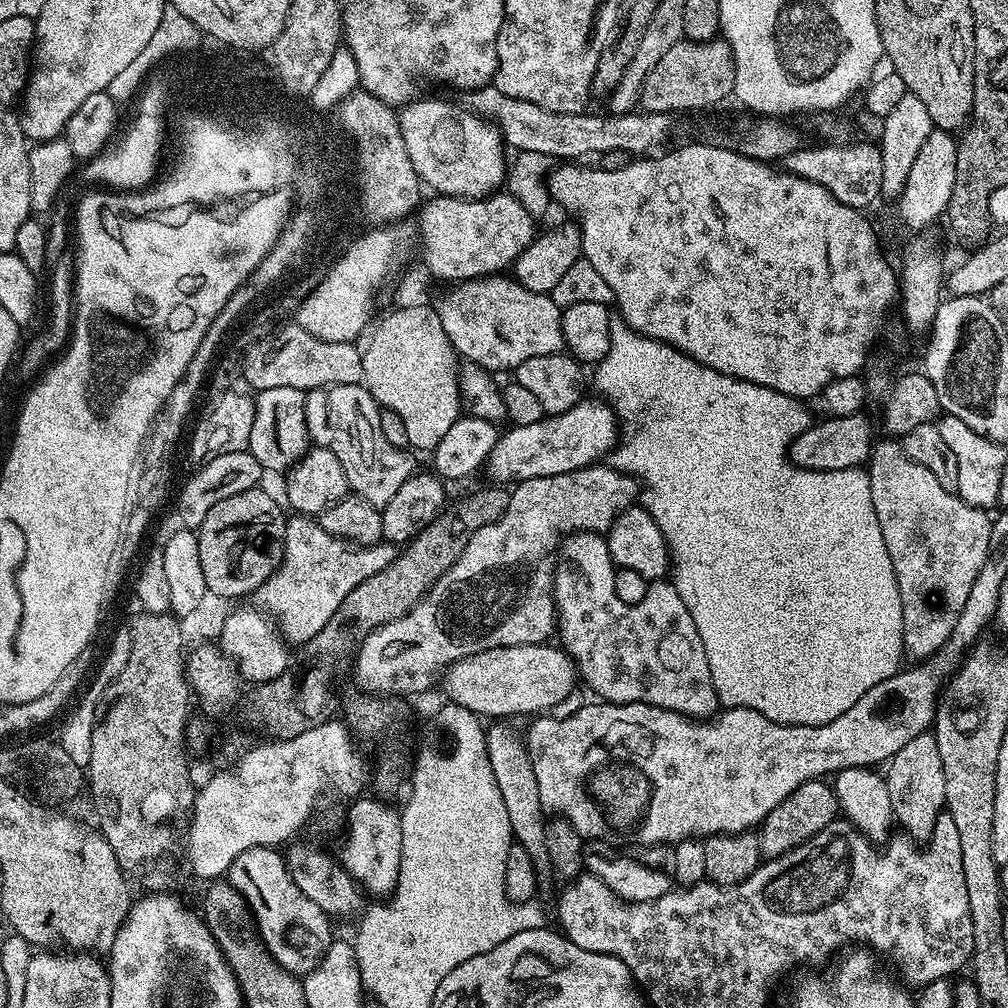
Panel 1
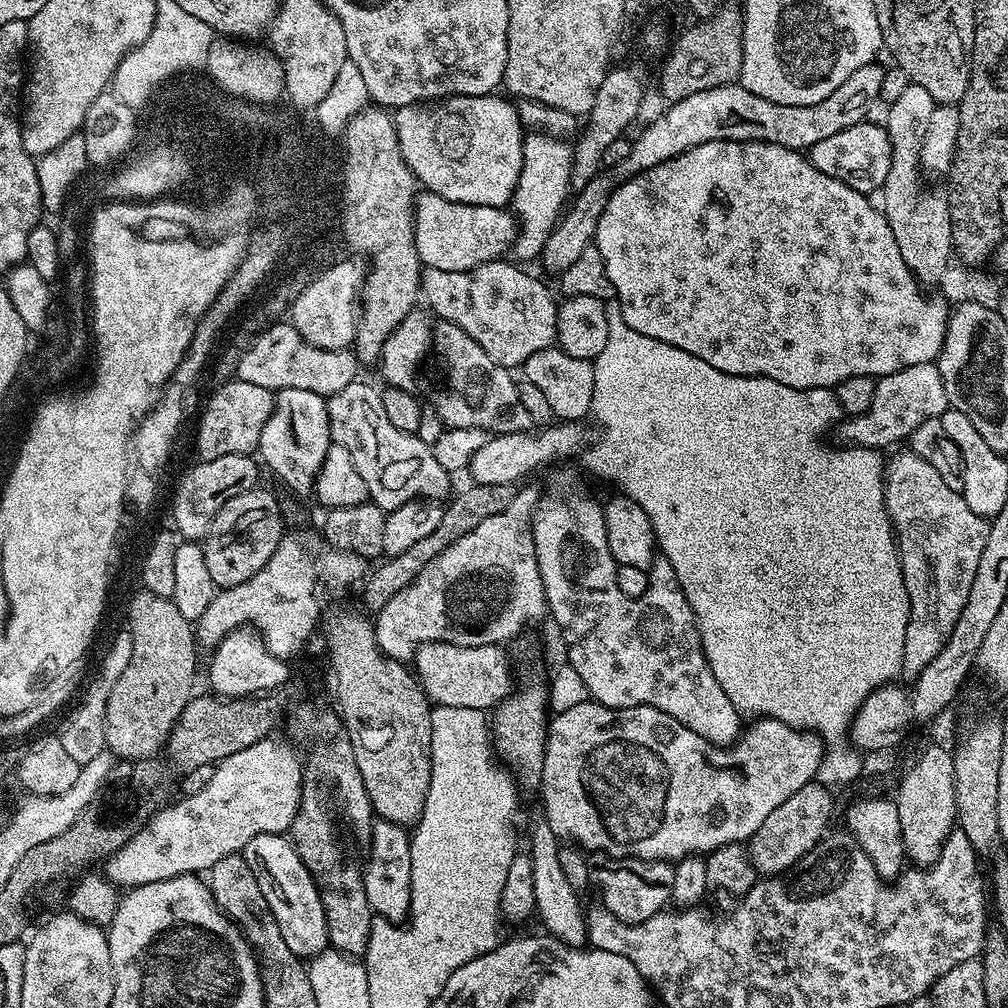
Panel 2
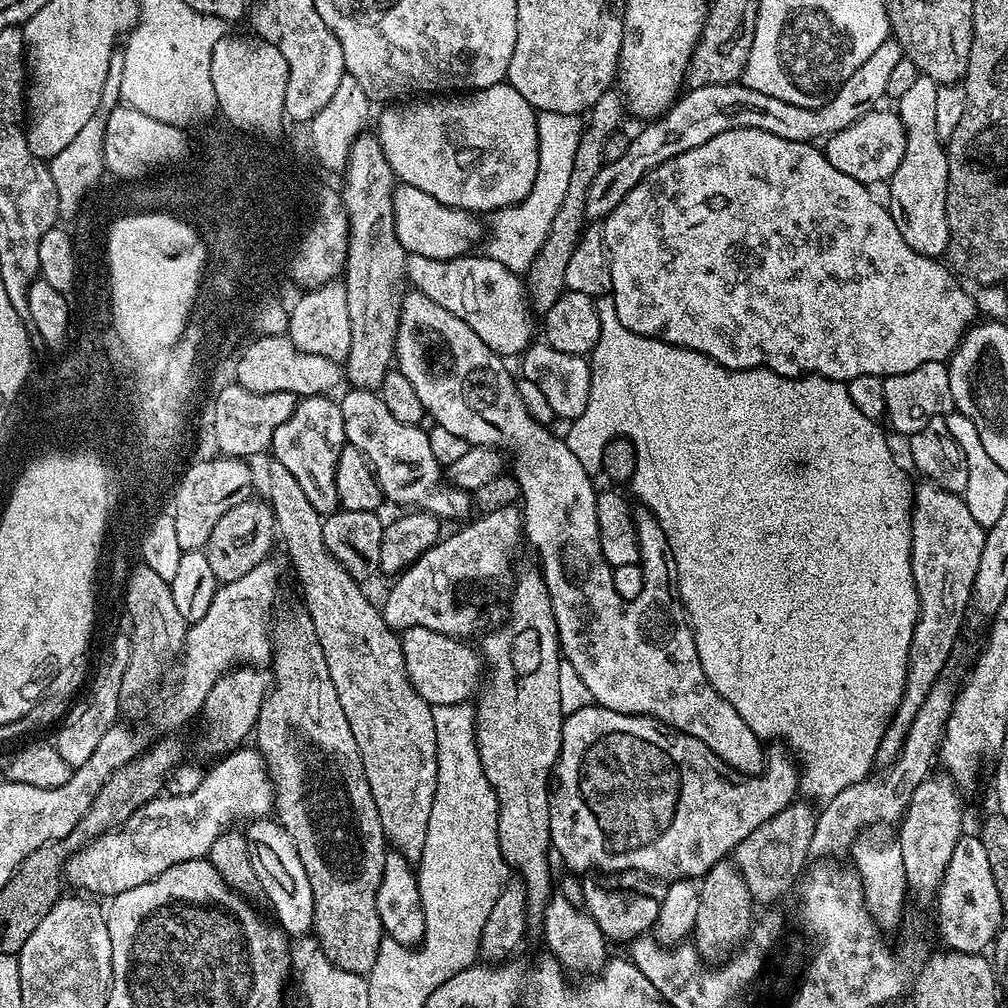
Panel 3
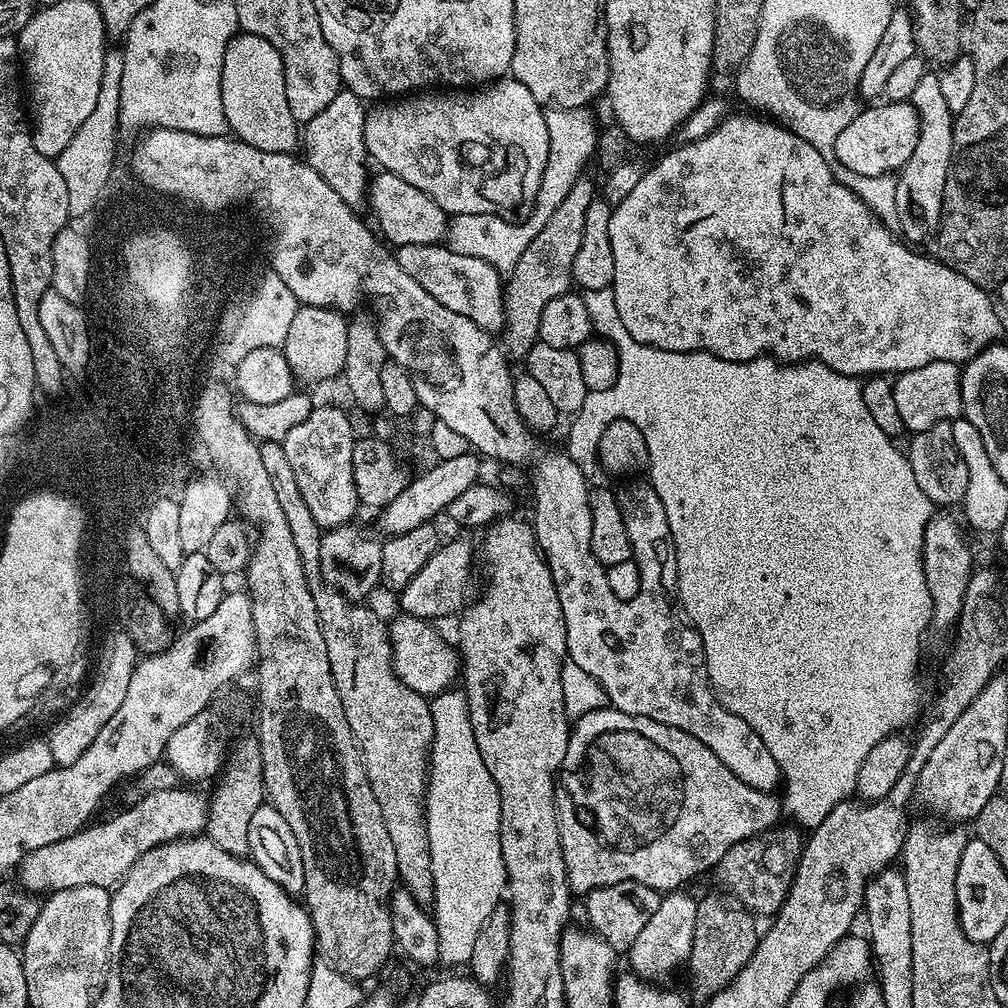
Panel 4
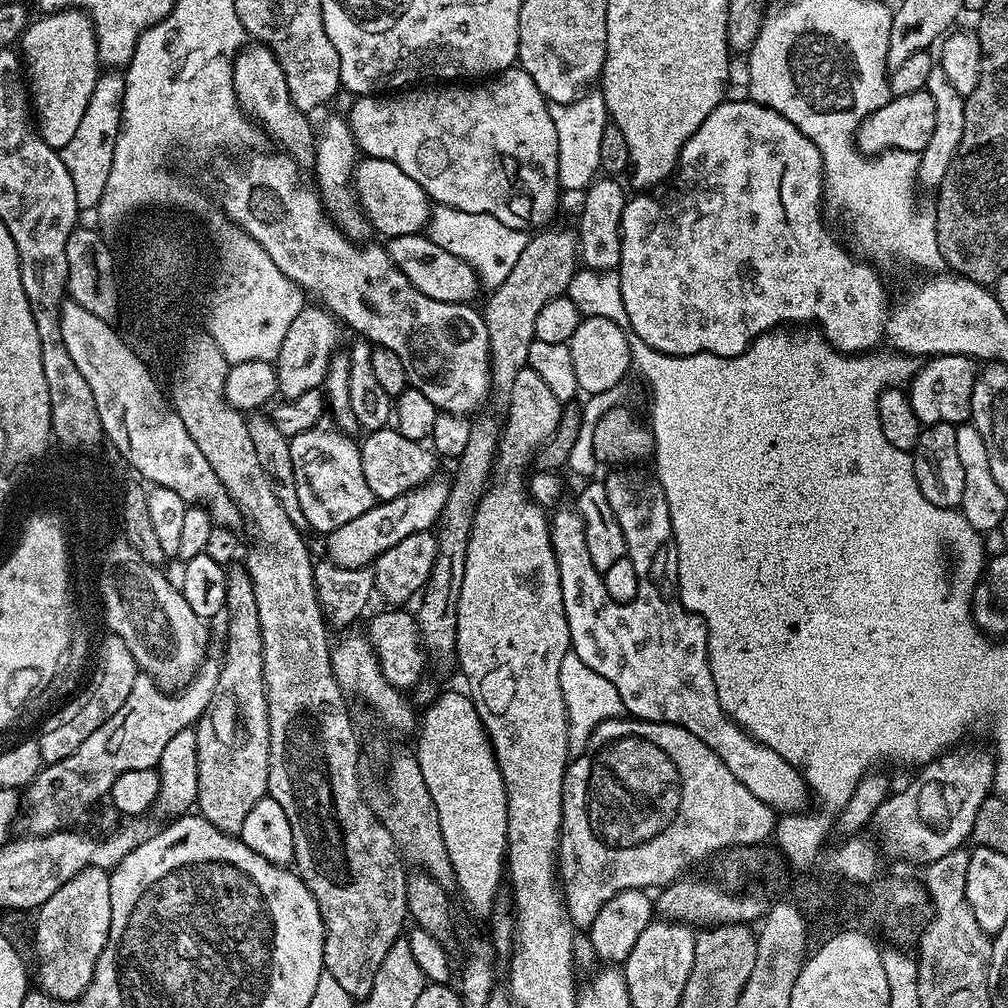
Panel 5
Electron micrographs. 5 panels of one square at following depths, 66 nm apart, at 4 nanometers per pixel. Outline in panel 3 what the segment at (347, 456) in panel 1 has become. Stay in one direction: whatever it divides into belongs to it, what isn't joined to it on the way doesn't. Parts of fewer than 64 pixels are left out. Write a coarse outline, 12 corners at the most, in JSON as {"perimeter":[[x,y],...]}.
{"perimeter":[[376,392],[338,403],[347,443],[387,503],[444,522],[473,515],[445,483],[421,425],[398,422]]}

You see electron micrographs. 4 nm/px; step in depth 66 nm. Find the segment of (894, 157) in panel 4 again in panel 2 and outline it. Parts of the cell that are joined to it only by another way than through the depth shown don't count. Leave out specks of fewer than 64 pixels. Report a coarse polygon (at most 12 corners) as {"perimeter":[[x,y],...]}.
{"perimeter":[[867,120],[816,143],[816,169],[865,194],[890,172],[887,129]]}

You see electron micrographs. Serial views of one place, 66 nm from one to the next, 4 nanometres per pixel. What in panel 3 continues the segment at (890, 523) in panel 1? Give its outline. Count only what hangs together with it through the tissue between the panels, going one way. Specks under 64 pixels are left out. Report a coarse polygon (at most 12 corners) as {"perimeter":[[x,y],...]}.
{"perimeter":[[915,485],[920,609],[876,751],[896,761],[970,612],[986,530],[963,495]]}

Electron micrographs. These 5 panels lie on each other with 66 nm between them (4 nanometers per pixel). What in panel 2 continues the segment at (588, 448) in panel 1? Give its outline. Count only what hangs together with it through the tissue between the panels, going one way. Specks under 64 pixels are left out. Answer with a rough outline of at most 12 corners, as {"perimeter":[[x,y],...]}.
{"perimeter":[[576,422],[496,434],[470,458],[473,484],[523,476],[585,447]]}

